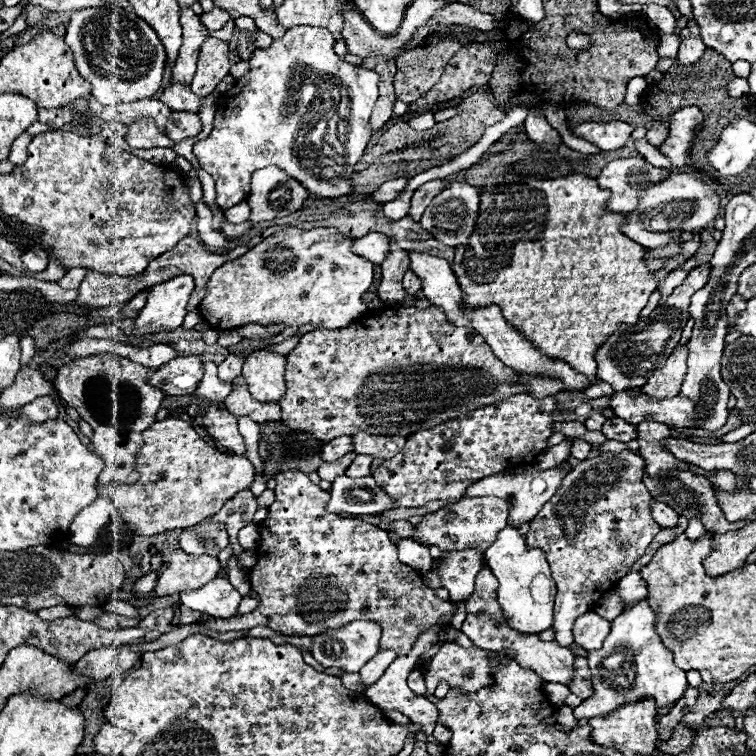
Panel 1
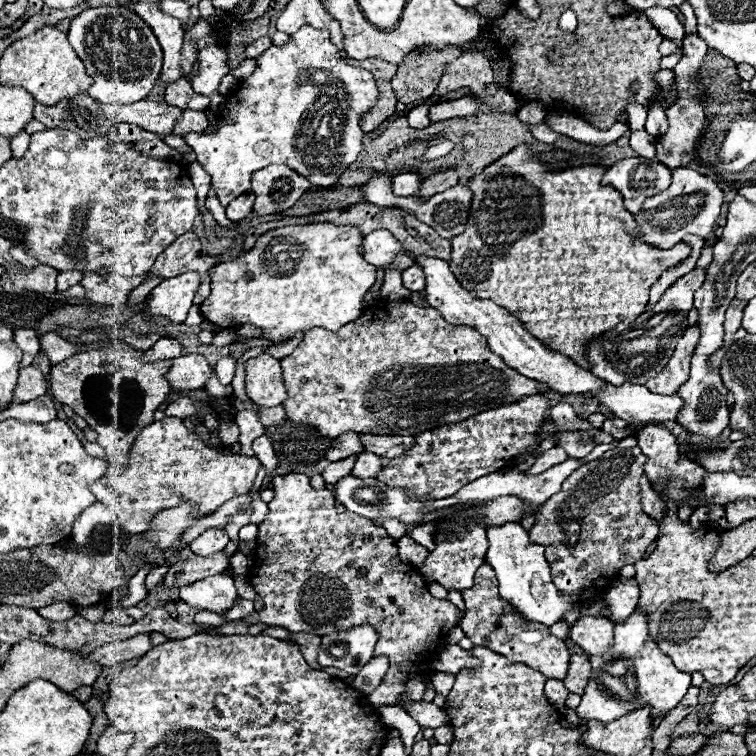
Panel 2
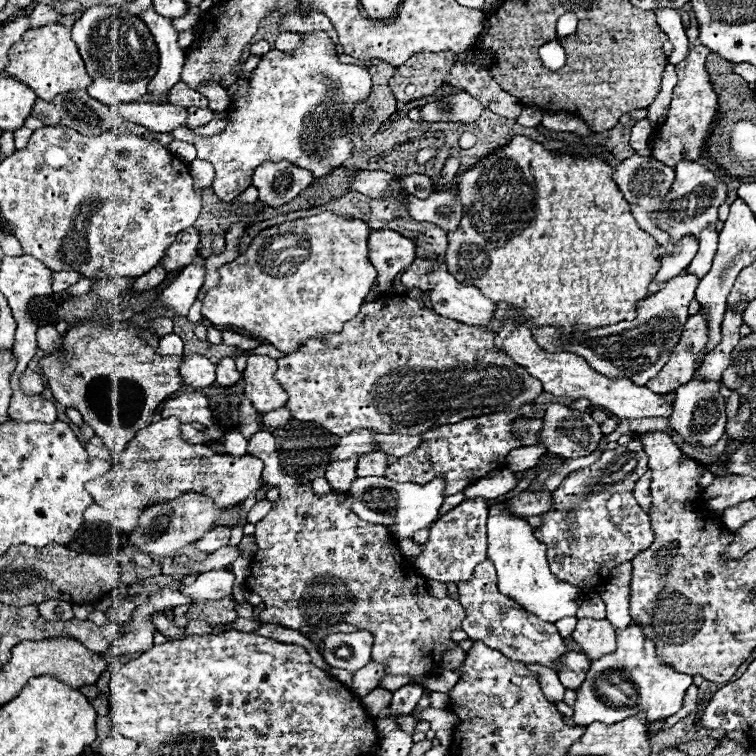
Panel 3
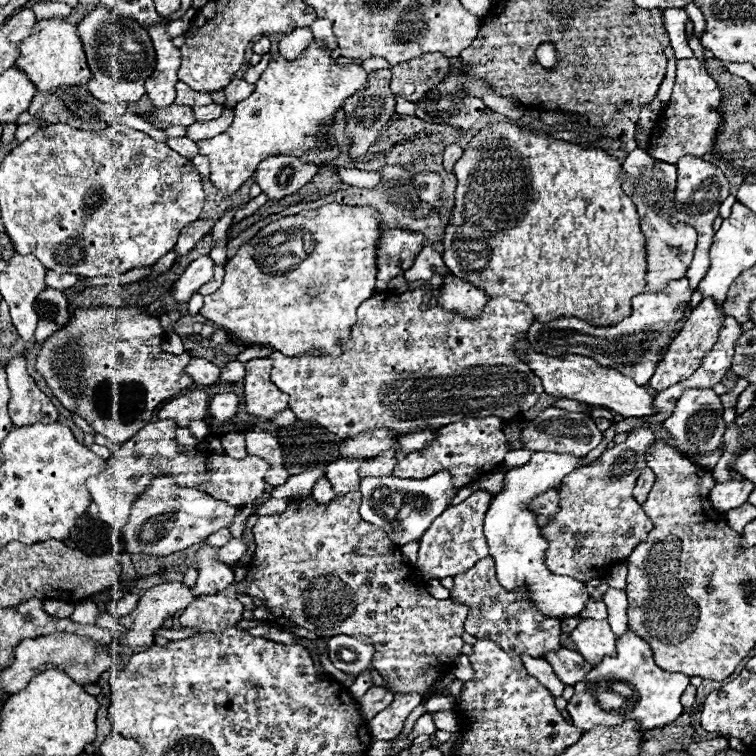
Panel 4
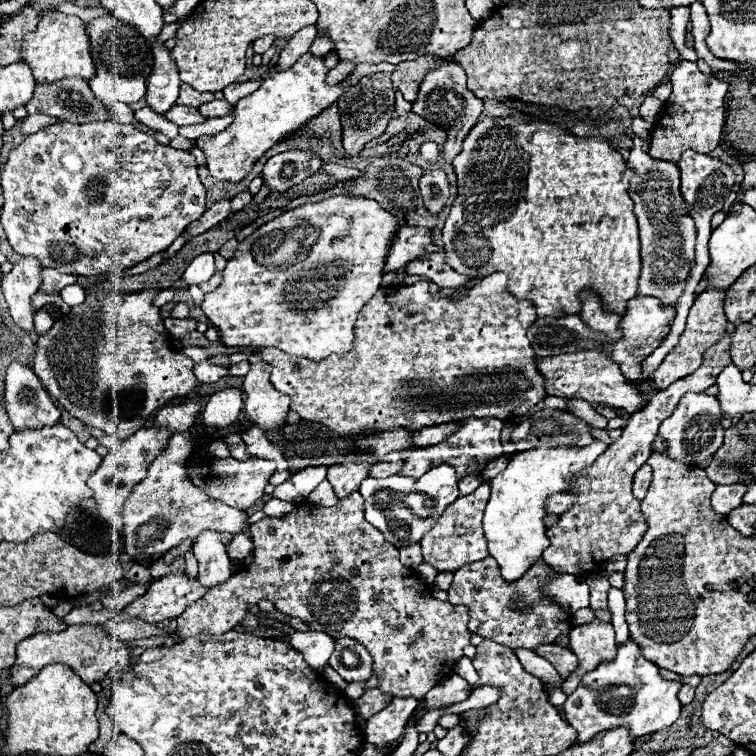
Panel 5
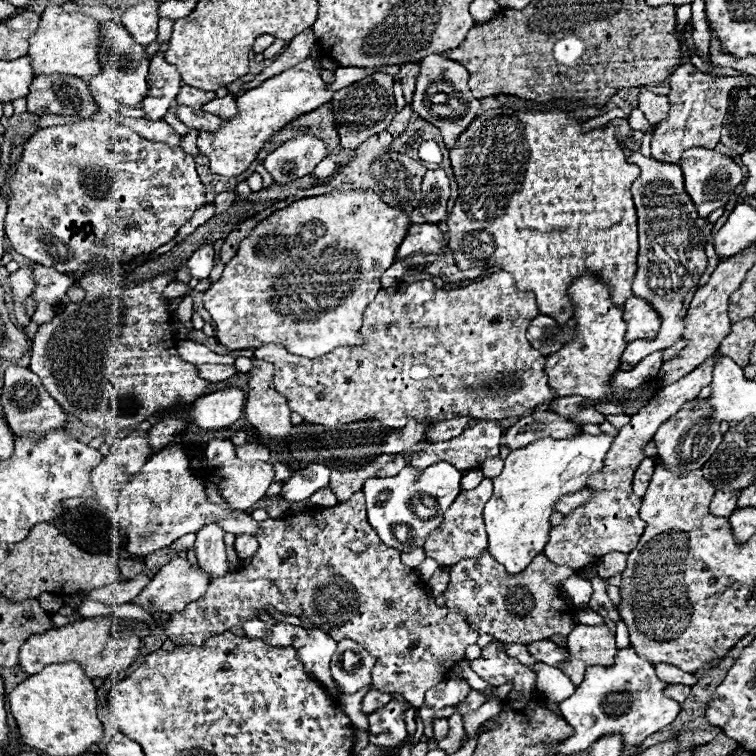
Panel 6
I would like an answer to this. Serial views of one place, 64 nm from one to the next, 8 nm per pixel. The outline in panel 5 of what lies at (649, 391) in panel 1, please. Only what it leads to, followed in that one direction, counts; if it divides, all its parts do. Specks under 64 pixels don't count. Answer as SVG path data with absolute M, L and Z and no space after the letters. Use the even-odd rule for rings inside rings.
M708 290L708 292L702 292L696 298L696 302L694 302L694 306L690 308L690 314L688 314L686 330L682 332L678 344L668 352L668 356L664 358L664 362L652 374L652 382L654 382L654 386L658 390L664 390L670 384L674 384L676 380L680 380L680 378L690 376L692 372L696 372L700 368L700 364L702 364L704 352L724 336L724 328L728 324L728 318L724 314L724 296L726 296L726 292Z

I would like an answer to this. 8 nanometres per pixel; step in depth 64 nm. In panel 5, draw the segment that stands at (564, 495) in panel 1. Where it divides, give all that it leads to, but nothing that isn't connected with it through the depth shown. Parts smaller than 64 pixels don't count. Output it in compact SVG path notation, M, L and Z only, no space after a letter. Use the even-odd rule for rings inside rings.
M728 322L726 336L718 344L708 348L708 352L704 354L702 366L694 374L682 380L676 380L674 384L670 384L670 388L654 394L642 412L630 416L626 428L622 430L622 438L616 440L604 454L600 454L600 460L596 460L592 468L586 468L584 472L580 472L580 476L576 476L576 480L572 480L572 488L568 492L576 494L576 504L570 508L570 512L560 514L554 526L546 528L550 546L544 550L542 560L550 564L552 568L556 568L556 572L586 576L600 562L616 554L628 554L632 552L632 548L636 548L636 544L648 530L648 522L644 520L640 512L640 500L632 496L634 474L646 464L648 456L652 454L652 442L658 434L658 426L662 424L662 420L672 416L680 398L686 392L702 392L714 386L716 376L720 374L720 368L732 362L728 344L732 342L734 328L736 324Z

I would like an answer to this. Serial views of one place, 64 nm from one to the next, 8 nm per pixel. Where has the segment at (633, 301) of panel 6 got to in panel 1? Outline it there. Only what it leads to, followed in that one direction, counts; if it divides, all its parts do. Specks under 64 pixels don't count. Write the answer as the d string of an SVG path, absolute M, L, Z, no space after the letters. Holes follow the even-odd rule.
M702 264L702 266L694 268L688 274L688 278L668 296L664 306L658 306L650 314L648 322L646 320L638 322L624 334L608 336L608 340L596 352L596 362L598 362L596 376L598 376L598 380L608 382L618 392L624 390L624 388L644 386L648 382L648 378L666 364L670 352L676 348L676 344L680 340L680 332L684 330L684 326L690 318L690 314L688 314L690 298L692 298L694 292L704 288L704 284L710 278L710 270L712 270L710 264Z

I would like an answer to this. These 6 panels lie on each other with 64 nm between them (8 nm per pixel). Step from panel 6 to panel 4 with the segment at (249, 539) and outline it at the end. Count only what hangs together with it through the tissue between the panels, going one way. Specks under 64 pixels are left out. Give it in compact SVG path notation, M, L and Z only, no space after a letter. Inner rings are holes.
M232 538L228 544L224 544L220 548L220 552L216 554L216 560L232 566L232 564L236 564L244 556L244 552L246 552L246 544L242 540L234 540Z

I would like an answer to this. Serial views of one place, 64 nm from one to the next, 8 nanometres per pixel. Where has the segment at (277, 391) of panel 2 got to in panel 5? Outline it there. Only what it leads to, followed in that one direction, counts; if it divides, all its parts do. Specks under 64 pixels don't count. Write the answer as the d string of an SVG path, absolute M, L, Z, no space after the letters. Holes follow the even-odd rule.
M250 356L250 372L244 376L244 412L262 430L284 428L284 418L288 412L290 398L276 392L270 382L272 366L260 356Z

